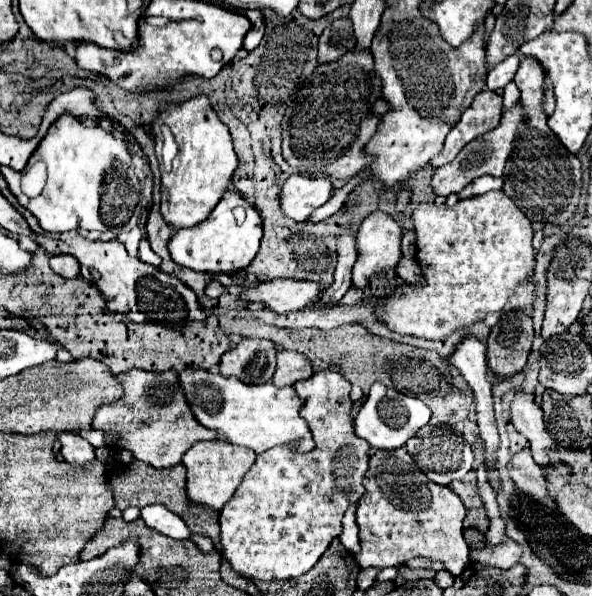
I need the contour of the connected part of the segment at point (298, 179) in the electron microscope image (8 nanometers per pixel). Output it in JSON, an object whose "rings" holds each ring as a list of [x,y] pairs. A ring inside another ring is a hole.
{"rings":[[[292,175],[282,187],[282,211],[294,221],[306,221],[332,195],[330,179]]]}

